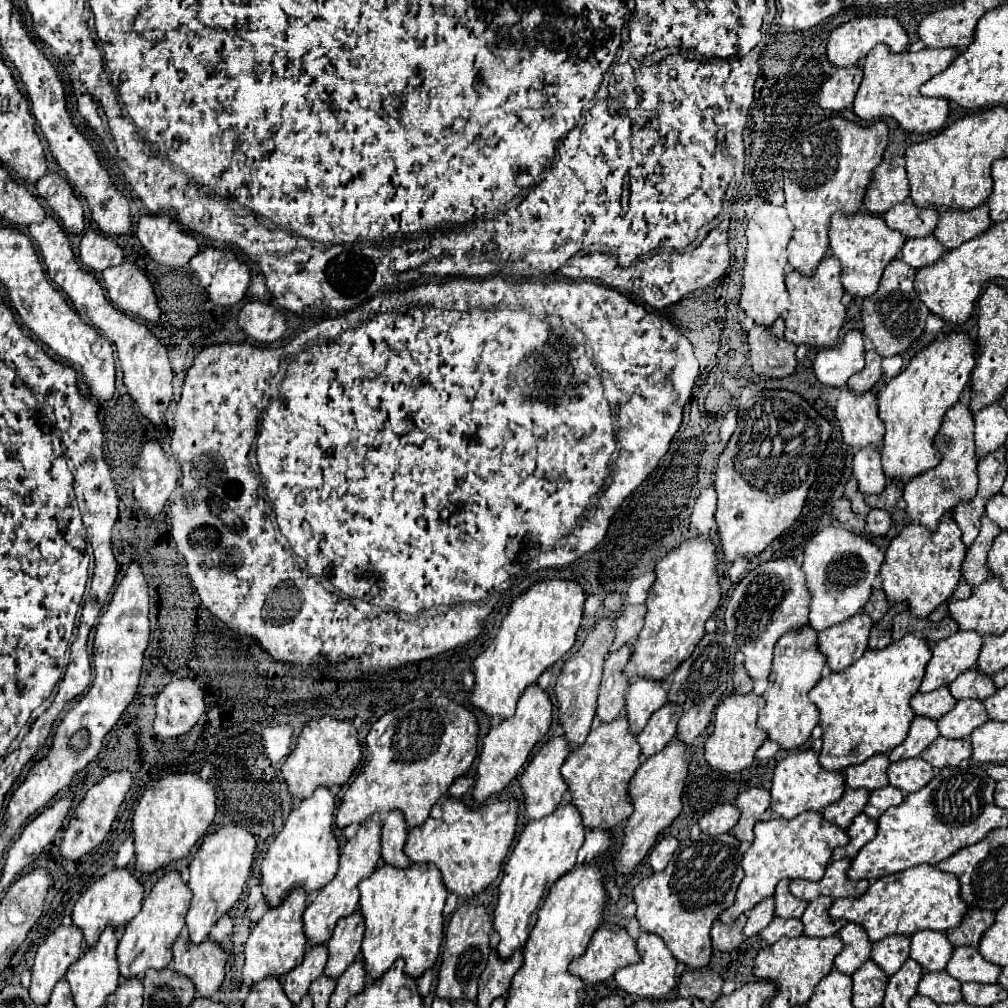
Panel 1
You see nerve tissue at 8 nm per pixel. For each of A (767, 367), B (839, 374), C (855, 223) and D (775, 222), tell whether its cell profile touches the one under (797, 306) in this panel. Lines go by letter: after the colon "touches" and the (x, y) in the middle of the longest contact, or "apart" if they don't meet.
A: touches (784, 334)
B: touches (834, 345)
C: touches (840, 270)
D: touches (787, 291)

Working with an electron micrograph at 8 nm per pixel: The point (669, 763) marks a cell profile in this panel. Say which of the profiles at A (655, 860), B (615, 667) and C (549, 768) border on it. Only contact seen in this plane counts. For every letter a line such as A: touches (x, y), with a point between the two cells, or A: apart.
A: touches (653, 846)
B: apart
C: apart

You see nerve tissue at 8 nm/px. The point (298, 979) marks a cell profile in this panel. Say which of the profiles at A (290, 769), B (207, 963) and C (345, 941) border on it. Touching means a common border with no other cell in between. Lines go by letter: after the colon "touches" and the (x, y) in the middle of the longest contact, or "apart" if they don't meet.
A: apart
B: apart
C: touches (327, 959)

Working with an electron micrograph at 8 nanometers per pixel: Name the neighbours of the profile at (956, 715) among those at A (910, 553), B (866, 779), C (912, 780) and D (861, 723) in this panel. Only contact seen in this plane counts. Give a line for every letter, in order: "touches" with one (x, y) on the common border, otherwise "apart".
A: apart
B: apart
C: apart
D: apart

